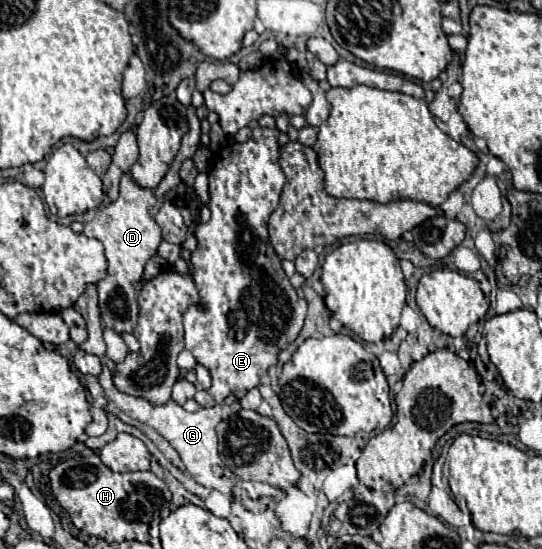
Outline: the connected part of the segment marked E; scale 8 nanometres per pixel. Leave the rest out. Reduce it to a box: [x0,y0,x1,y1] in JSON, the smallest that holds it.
[183,127,307,403]

